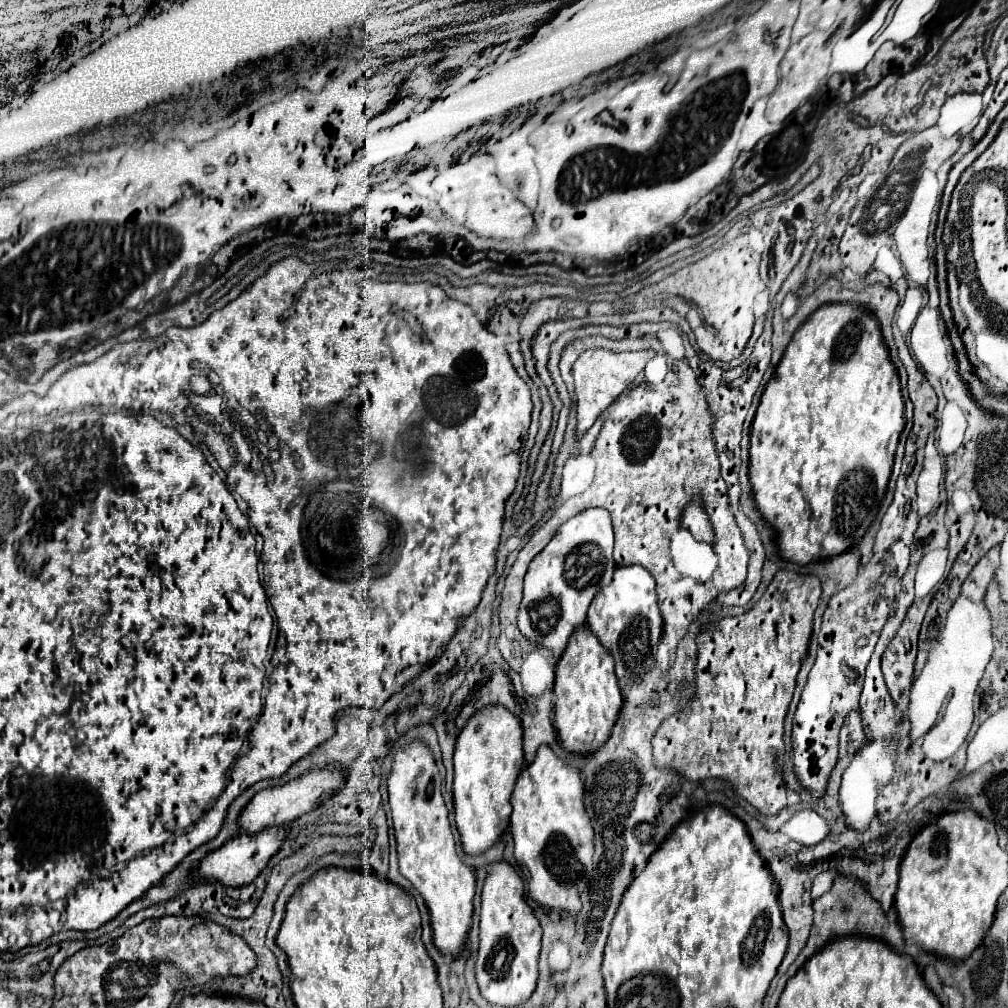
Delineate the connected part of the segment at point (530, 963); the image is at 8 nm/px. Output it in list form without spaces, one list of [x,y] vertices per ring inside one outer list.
[[[501,861],[493,863],[483,885],[481,895],[481,947],[477,957],[477,983],[481,995],[501,1007],[515,1007],[525,1003],[537,987],[539,953],[541,953],[541,925],[523,897],[523,881],[517,871]]]

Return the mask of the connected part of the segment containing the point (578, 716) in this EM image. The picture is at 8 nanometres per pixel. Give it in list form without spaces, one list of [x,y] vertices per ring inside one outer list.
[[[583,625],[575,629],[555,673],[555,729],[565,751],[575,755],[591,755],[611,737],[611,729],[623,705],[621,689],[613,673],[613,659],[599,643],[595,633]]]

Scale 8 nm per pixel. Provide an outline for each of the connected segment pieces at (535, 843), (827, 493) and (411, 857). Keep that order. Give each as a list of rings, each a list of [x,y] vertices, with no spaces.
[[[543,745],[537,751],[535,761],[519,775],[517,785],[511,795],[513,815],[511,815],[511,833],[515,841],[515,859],[527,877],[527,895],[537,901],[541,907],[547,907],[557,913],[569,913],[575,917],[581,909],[581,893],[589,888],[593,873],[593,839],[595,831],[591,827],[591,819],[583,805],[583,781],[577,769],[571,769],[563,763],[551,747]]]
[[[823,305],[795,331],[757,407],[749,447],[753,499],[761,517],[777,533],[777,549],[783,559],[807,565],[857,547],[885,497],[895,449],[905,427],[903,411],[897,369],[889,359],[875,315],[865,307]]]
[[[415,741],[397,749],[387,789],[395,825],[399,871],[417,887],[429,907],[435,947],[447,957],[457,957],[471,929],[475,873],[455,851],[447,807],[441,797],[441,775],[431,751],[423,743]]]

